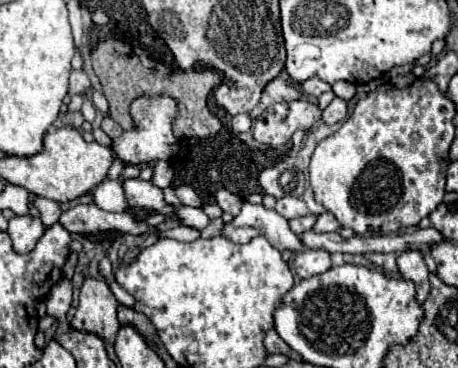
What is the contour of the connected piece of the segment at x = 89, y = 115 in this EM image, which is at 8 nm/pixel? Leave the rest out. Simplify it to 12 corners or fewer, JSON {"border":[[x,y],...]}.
{"border":[[85,91],[81,93],[84,119],[92,123],[96,117],[96,108]]}

